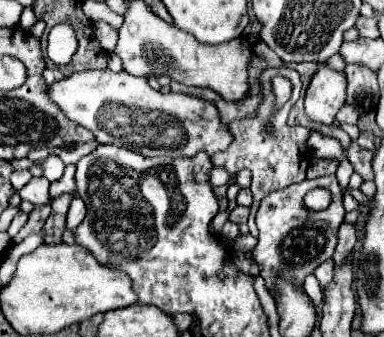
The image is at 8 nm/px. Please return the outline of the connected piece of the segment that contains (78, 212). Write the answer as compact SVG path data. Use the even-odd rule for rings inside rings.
M75 197L71 201L71 207L69 207L69 213L67 213L67 229L75 231L75 227L83 221L85 217L85 203L81 197Z

